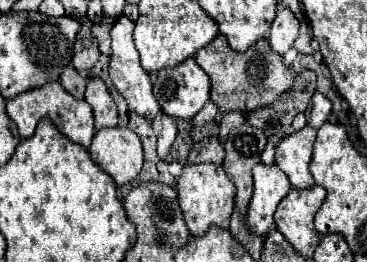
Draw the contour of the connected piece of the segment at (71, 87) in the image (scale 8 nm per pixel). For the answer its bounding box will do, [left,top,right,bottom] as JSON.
[61,65,87,99]

